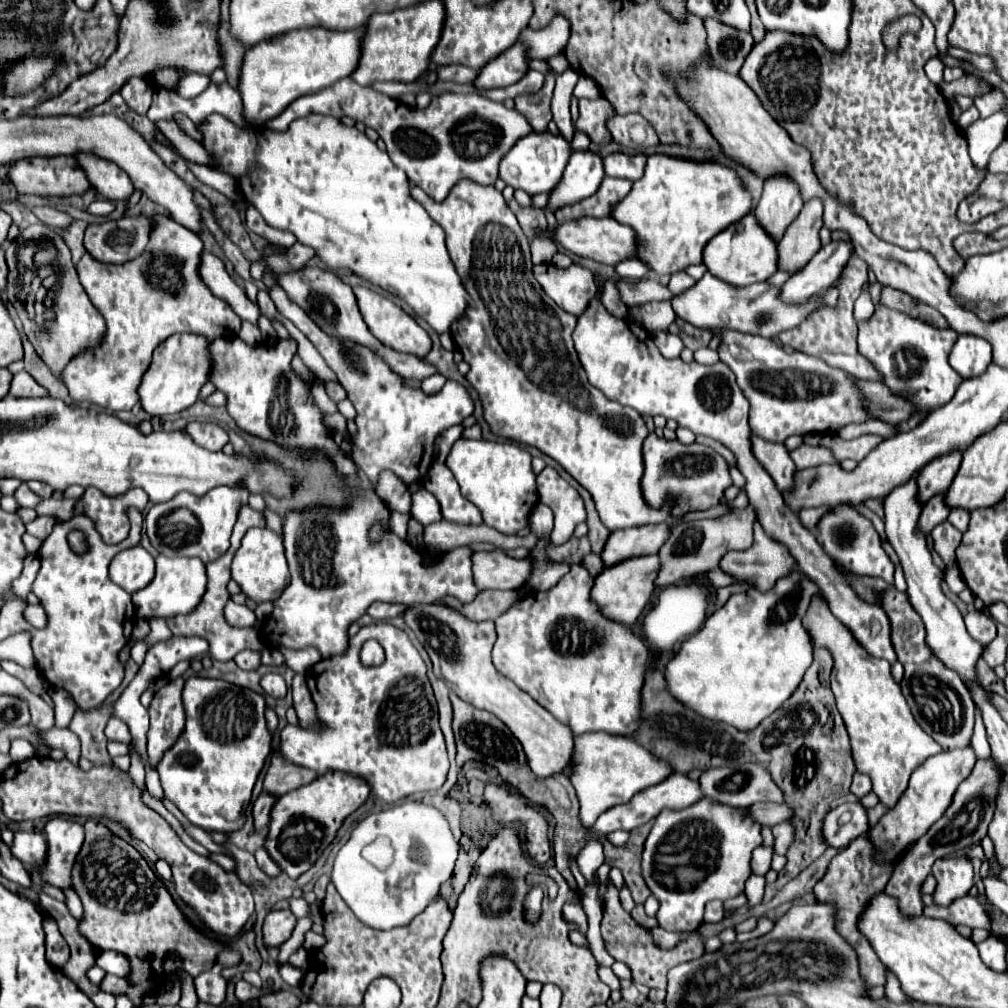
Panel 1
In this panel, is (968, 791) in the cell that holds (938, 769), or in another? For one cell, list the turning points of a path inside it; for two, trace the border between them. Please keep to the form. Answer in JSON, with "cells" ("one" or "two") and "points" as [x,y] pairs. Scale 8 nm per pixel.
{"cells":"two","points":[[912,845],[918,842],[919,838],[922,838],[927,833],[927,830],[943,816],[944,811],[951,805],[959,784],[969,777],[978,759]]}

